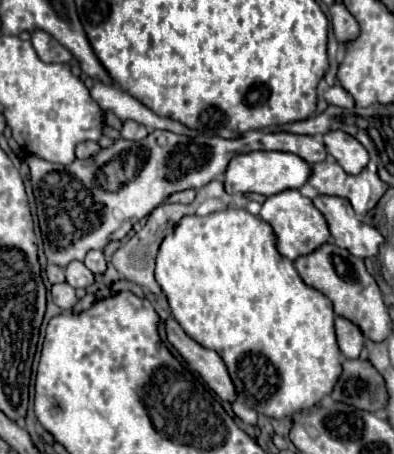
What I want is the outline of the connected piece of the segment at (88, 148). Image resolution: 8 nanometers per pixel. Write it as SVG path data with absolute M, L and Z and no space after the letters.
M81 142L77 146L77 158L91 158L99 150L101 150L101 146L97 142Z

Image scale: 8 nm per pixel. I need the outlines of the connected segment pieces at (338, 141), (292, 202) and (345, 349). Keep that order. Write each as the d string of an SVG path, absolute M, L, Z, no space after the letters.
M341 130L323 134L323 144L347 174L359 174L369 162L369 154L363 144Z
M285 190L275 196L269 196L259 216L273 226L277 234L277 250L289 260L297 260L299 256L311 254L315 248L321 248L325 242L331 240L331 232L323 214L313 206L309 198L301 196L299 190Z
M341 316L335 318L335 330L337 330L337 344L341 348L341 354L345 358L359 358L365 344L361 330L353 322Z

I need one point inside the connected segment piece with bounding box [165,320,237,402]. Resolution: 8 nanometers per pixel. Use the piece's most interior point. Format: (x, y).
(208, 363)

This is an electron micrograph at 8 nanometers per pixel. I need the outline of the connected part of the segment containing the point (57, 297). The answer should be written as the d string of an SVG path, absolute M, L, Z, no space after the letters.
M67 282L55 284L55 286L51 288L51 296L53 296L53 302L55 302L59 308L63 308L63 310L71 310L71 308L75 306L75 302L77 302L75 288L69 286Z

